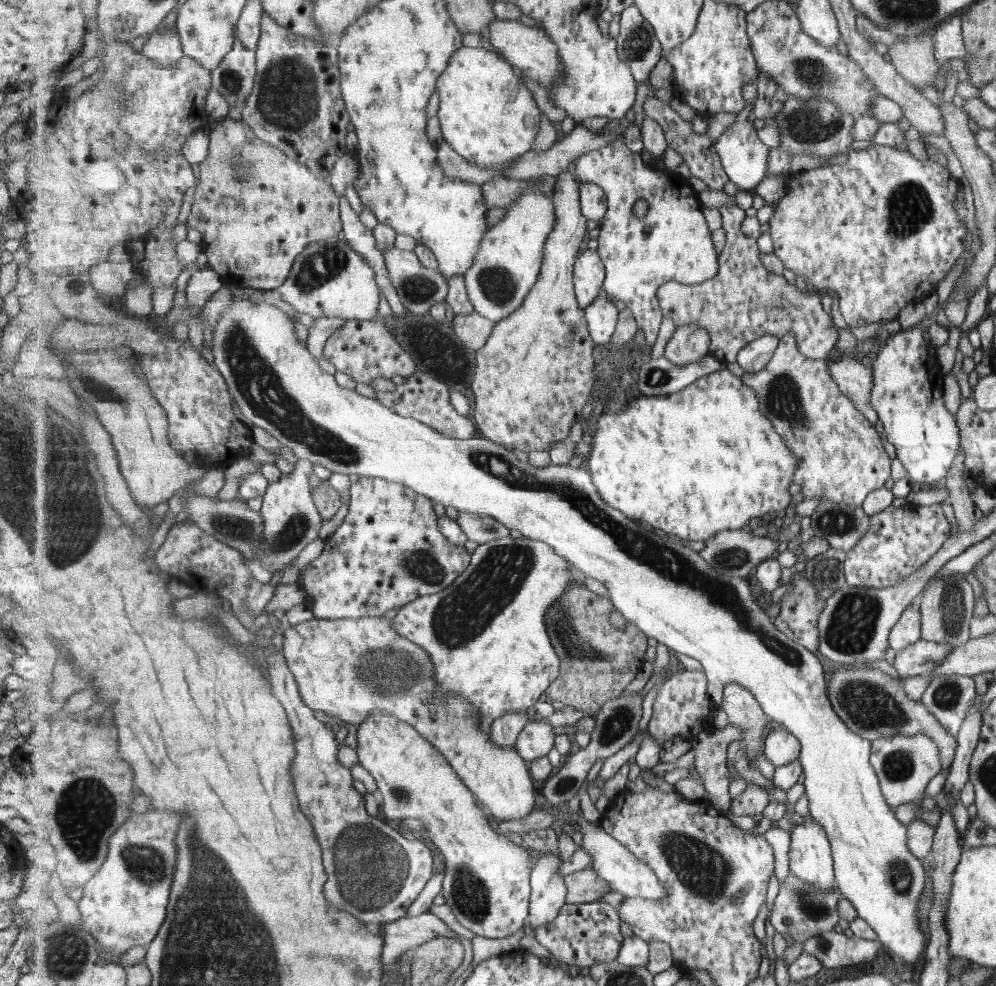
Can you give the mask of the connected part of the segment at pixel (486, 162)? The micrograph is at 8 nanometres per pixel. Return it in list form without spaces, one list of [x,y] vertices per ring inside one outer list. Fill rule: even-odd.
[[[461,47],[454,52],[446,71],[438,78],[436,91],[440,98],[438,119],[444,140],[477,168],[505,172],[534,148],[542,128],[543,115],[537,108],[531,90],[519,79],[517,68],[498,51],[482,47]]]

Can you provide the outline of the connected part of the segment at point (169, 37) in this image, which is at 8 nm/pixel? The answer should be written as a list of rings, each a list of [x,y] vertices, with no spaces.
[[[176,25],[174,29],[165,31],[157,29],[146,38],[145,55],[162,66],[176,66],[185,55],[182,37]]]

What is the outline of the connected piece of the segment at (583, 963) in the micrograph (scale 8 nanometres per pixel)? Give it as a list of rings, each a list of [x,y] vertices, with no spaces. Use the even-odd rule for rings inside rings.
[[[600,900],[566,904],[553,922],[535,928],[533,937],[557,961],[568,966],[577,966],[579,969],[590,969],[595,964],[617,960],[625,939],[621,934],[621,921],[618,908]]]

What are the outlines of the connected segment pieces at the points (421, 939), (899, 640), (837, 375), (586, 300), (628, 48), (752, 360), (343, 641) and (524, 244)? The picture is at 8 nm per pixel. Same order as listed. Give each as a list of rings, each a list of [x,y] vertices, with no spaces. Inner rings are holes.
[[[429,911],[416,917],[403,917],[395,922],[384,923],[383,927],[385,942],[382,961],[387,968],[393,967],[403,952],[412,953],[414,949],[438,936],[462,939],[439,916]]]
[[[917,601],[911,602],[911,605],[901,612],[897,623],[891,627],[888,644],[889,648],[895,653],[901,649],[913,645],[920,638],[920,615]]]
[[[855,357],[829,360],[831,375],[835,378],[843,394],[854,400],[856,407],[873,424],[879,422],[879,415],[871,402],[874,390],[874,369],[861,364]]]
[[[583,248],[574,266],[574,289],[580,307],[585,310],[599,298],[607,270],[598,250]]]
[[[637,5],[629,6],[620,16],[620,33],[617,36],[619,56],[630,64],[639,82],[647,80],[653,68],[664,58],[661,41]]]
[[[767,334],[750,342],[738,354],[738,364],[746,373],[762,372],[780,345],[780,337]]]
[[[383,617],[338,620],[315,618],[299,625],[290,625],[284,631],[281,654],[298,681],[303,700],[309,703],[311,709],[326,712],[334,722],[347,722],[355,726],[367,724],[375,712],[389,712],[391,716],[415,727],[447,757],[449,764],[488,813],[501,821],[511,821],[527,818],[535,811],[537,796],[528,762],[516,747],[498,746],[490,740],[490,733],[481,731],[481,711],[470,700],[460,694],[436,694],[438,683],[434,679],[436,668],[431,655],[423,647],[401,637],[393,620]]]
[[[535,184],[527,187],[524,195],[514,200],[507,209],[503,221],[487,232],[474,266],[465,274],[474,310],[495,323],[519,310],[534,284],[538,283],[547,239],[555,231],[557,222],[554,196],[545,194]]]

